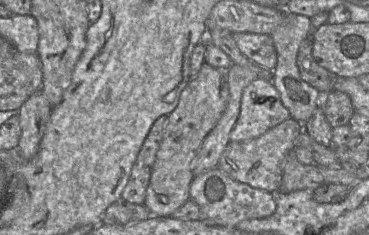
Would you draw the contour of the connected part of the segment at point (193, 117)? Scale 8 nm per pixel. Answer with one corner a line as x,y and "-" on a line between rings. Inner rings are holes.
203,63
198,74
190,79
181,92
175,110
167,116
144,201
145,207
153,216
172,217
190,199
189,189
194,177
193,161
203,140
225,111
228,98
225,71

